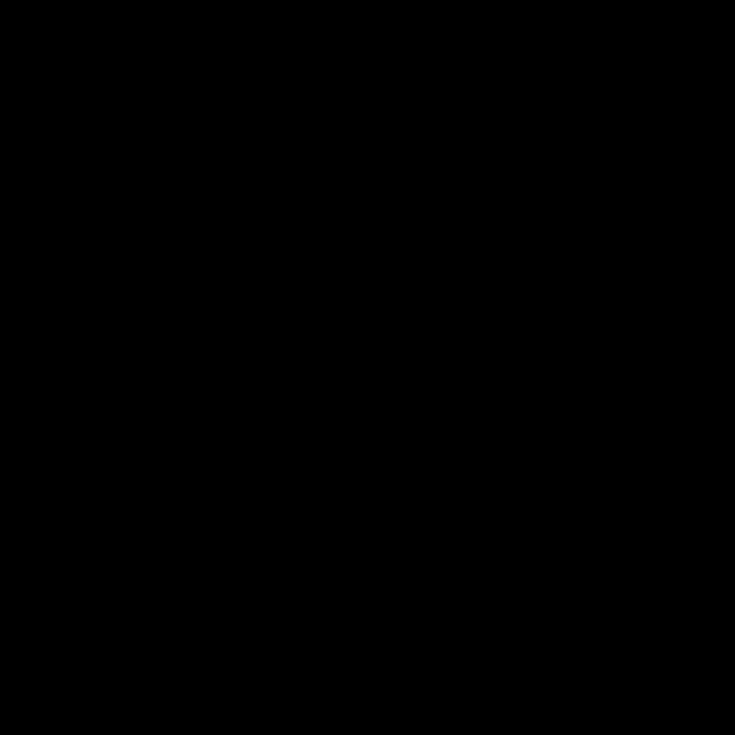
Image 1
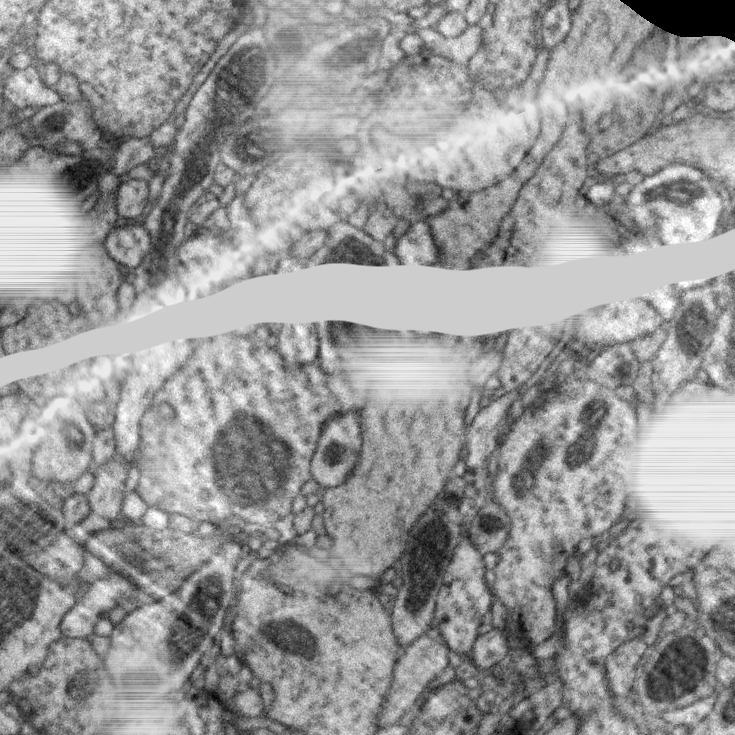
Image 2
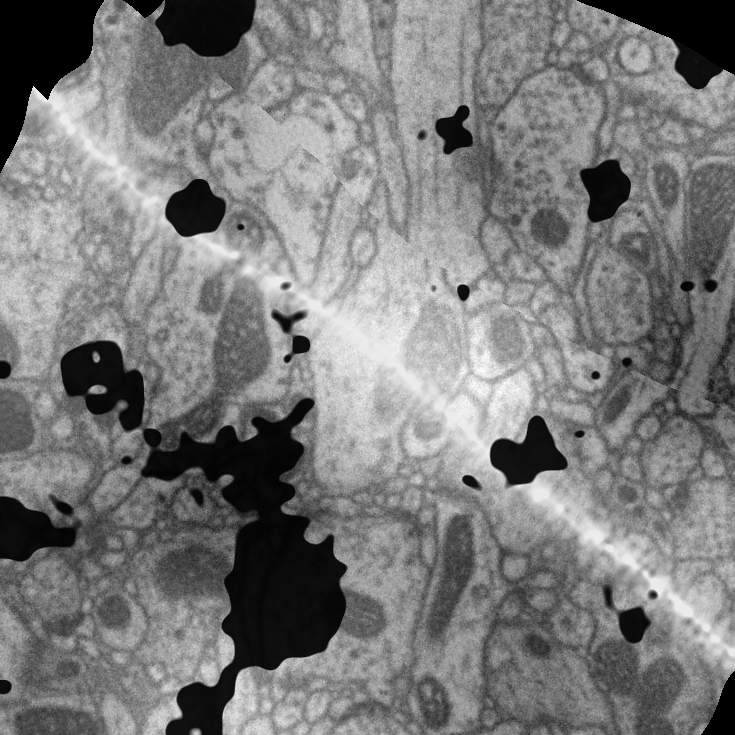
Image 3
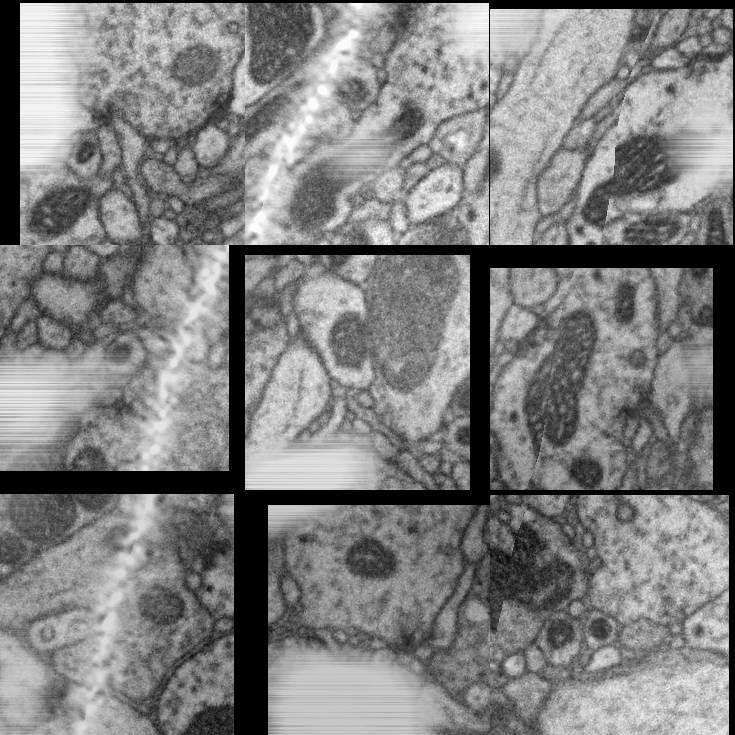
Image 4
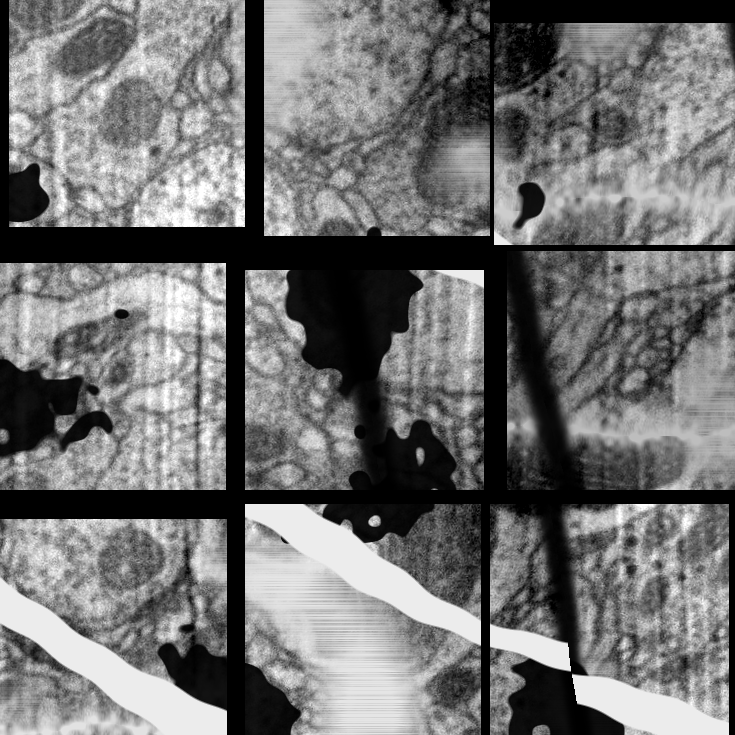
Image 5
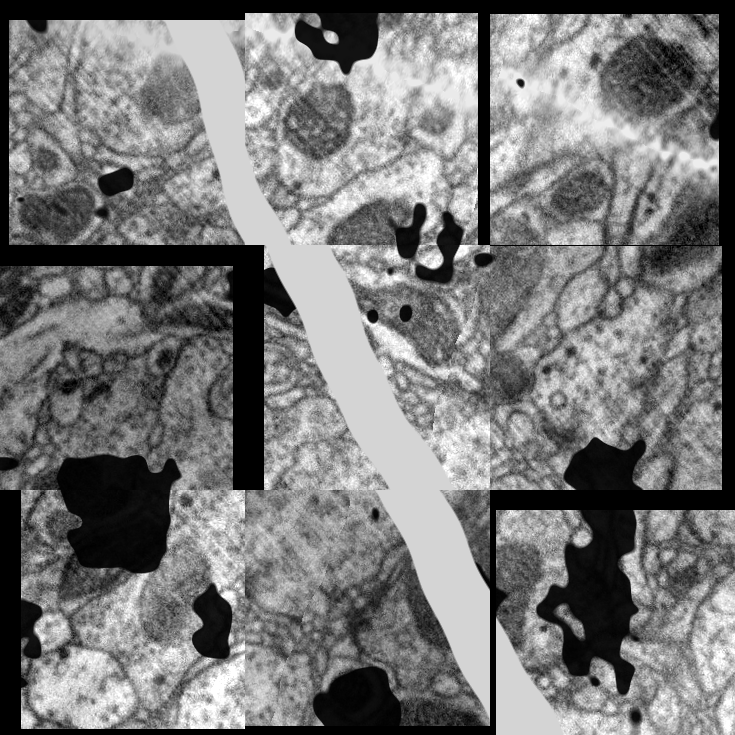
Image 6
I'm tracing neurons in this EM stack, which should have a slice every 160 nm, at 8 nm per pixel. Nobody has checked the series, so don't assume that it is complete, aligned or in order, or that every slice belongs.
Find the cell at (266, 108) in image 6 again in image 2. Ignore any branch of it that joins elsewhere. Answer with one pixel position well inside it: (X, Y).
(132, 196)

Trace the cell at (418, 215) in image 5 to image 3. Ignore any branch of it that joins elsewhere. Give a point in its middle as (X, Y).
(183, 585)

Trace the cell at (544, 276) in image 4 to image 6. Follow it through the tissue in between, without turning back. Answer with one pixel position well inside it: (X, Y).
(579, 301)

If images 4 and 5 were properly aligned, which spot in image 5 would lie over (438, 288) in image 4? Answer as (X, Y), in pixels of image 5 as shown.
(458, 549)

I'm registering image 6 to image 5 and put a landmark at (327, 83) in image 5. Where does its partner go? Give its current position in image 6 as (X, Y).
(345, 542)

